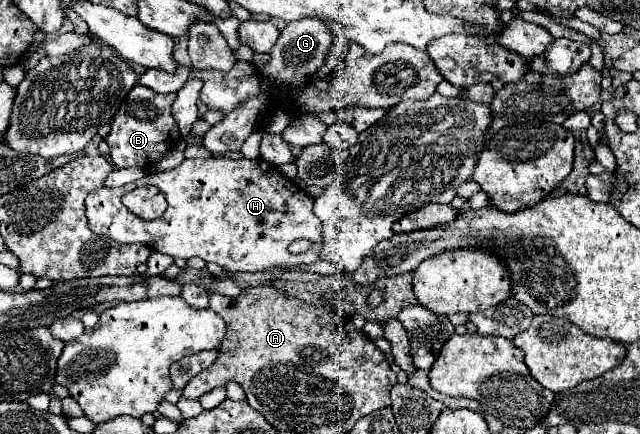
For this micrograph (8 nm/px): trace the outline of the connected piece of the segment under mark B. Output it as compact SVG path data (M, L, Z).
M135 85L127 93L127 97L121 101L119 111L111 121L111 131L105 137L105 143L111 149L111 161L117 169L147 167L157 159L161 159L173 147L173 143L177 141L177 125L171 117L173 99L175 99L175 93L161 95L143 85Z

